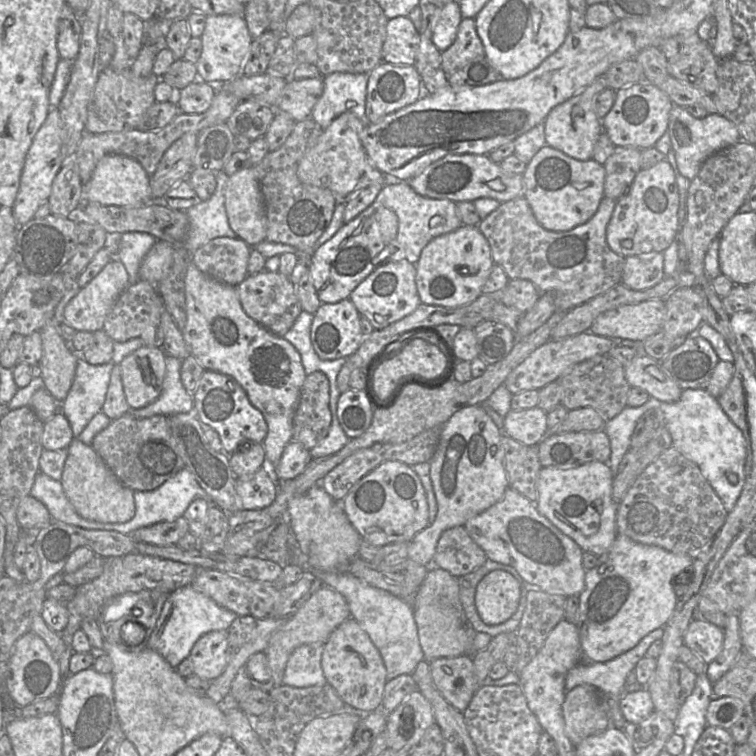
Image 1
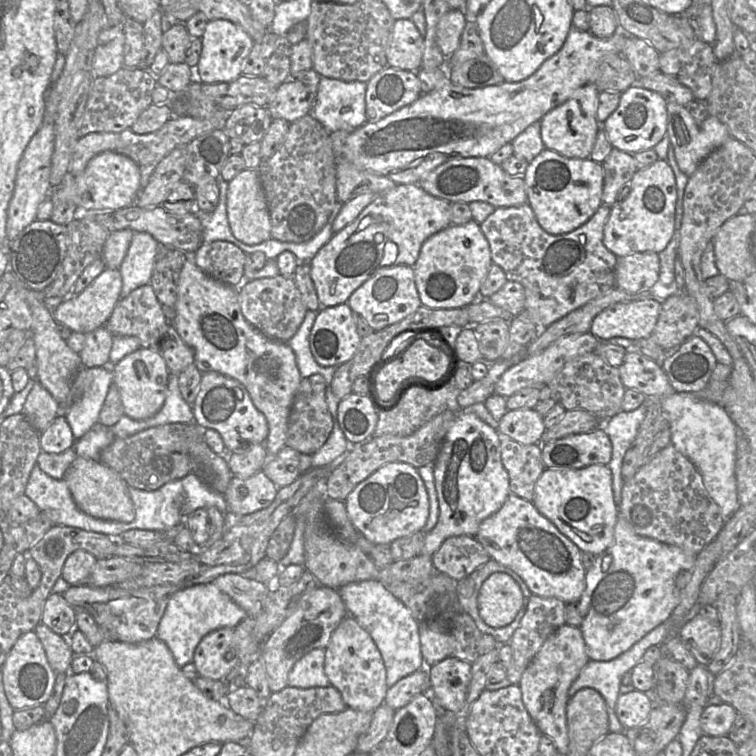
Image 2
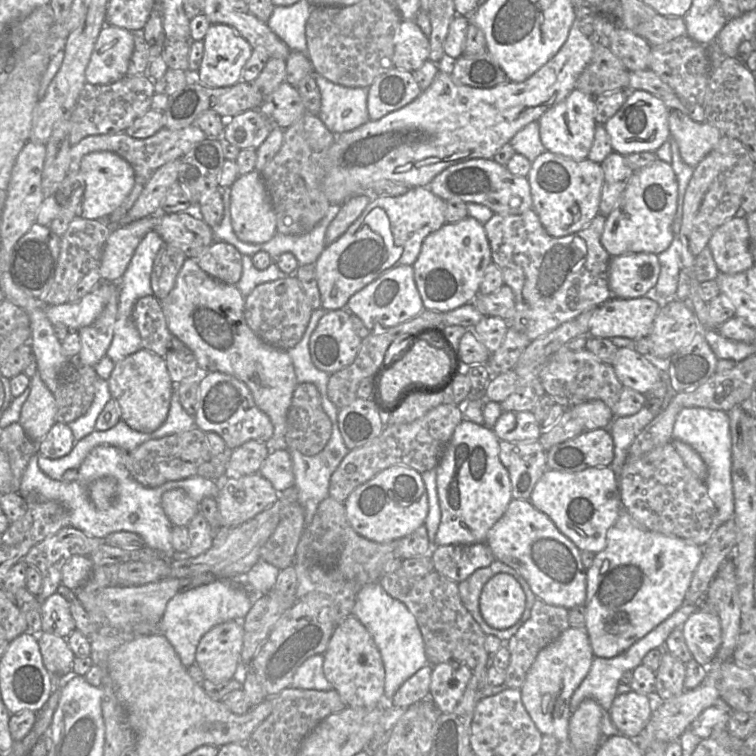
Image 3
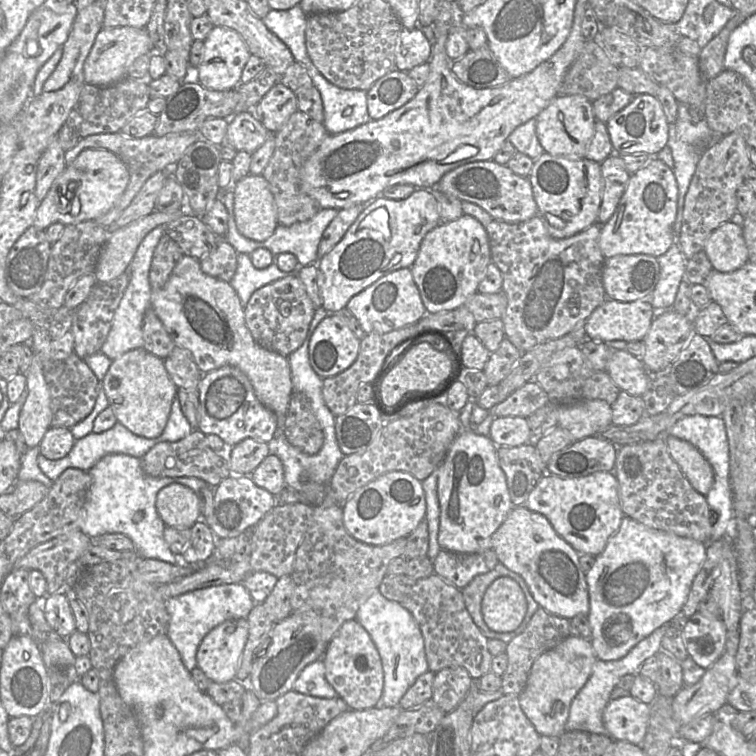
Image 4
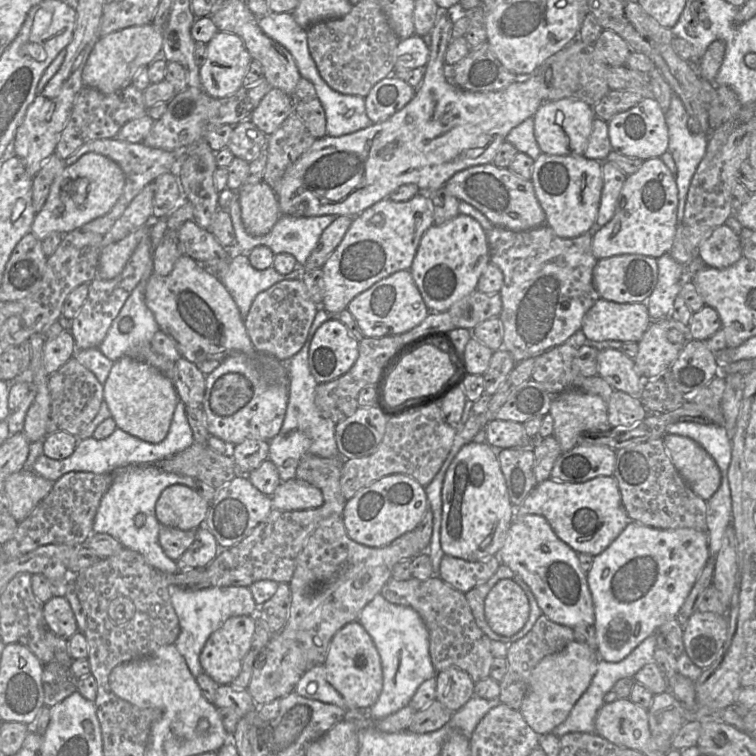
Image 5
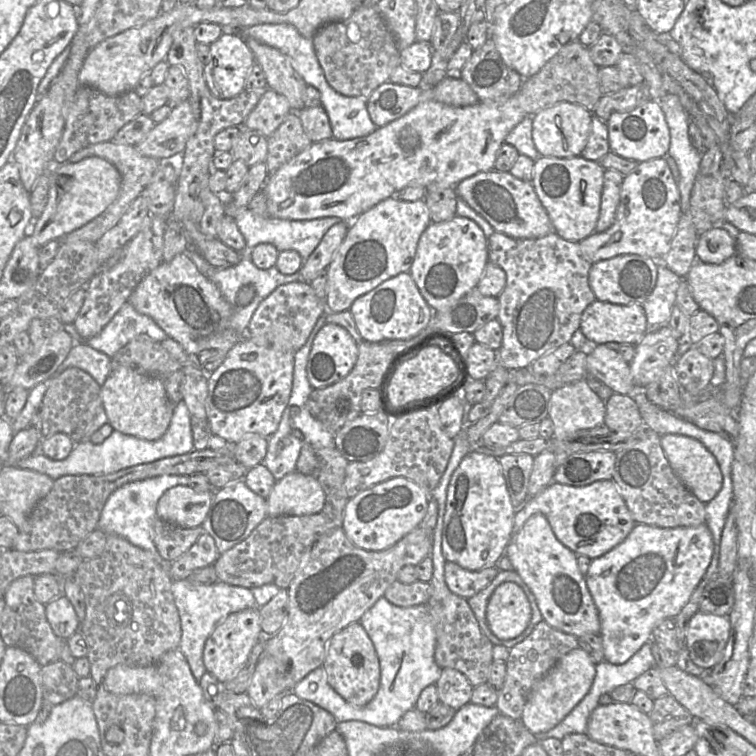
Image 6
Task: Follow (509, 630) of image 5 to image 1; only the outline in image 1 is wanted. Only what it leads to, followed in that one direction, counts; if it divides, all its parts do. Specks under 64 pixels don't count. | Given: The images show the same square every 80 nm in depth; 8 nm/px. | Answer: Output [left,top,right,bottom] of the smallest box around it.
[475,570,521,625]

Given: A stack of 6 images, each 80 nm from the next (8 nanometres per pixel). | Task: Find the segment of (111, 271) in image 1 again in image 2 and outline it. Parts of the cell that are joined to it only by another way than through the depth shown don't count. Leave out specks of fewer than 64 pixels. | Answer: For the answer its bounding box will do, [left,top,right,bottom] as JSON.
[53,268,122,334]

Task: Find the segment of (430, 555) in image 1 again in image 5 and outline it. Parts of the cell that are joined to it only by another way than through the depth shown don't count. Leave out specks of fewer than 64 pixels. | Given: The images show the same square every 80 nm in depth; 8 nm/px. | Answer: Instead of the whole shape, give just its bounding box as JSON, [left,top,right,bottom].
[440,441,515,561]

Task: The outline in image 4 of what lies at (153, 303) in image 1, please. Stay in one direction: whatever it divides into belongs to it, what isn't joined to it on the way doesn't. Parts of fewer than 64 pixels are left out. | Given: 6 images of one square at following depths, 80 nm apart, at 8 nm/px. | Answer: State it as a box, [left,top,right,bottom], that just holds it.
[142,308,176,360]

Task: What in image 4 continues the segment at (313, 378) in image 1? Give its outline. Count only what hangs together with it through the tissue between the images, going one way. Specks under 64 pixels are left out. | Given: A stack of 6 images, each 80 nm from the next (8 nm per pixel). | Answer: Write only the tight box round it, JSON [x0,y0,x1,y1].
[281,392,323,455]

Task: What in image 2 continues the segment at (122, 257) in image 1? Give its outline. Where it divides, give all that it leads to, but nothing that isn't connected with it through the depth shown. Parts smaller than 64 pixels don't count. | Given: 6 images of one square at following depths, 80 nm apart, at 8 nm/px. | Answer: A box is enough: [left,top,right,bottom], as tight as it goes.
[119,233,159,298]

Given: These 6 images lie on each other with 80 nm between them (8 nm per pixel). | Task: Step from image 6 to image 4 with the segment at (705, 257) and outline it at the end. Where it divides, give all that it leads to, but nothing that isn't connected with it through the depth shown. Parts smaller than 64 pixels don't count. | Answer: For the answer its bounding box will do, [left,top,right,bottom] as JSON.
[704,221,749,273]

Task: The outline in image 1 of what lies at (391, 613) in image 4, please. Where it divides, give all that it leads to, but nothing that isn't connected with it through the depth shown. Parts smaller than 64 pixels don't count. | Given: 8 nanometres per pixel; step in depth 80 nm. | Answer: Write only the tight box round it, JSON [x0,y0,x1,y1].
[306,568,425,681]

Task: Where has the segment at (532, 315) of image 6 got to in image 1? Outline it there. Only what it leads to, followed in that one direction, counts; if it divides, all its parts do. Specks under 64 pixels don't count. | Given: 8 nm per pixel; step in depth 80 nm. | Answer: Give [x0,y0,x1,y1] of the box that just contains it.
[478,196,626,312]

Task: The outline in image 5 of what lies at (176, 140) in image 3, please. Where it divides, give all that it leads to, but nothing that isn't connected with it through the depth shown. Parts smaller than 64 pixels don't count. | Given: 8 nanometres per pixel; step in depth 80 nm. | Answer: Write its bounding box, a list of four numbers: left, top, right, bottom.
[64,138,189,236]

